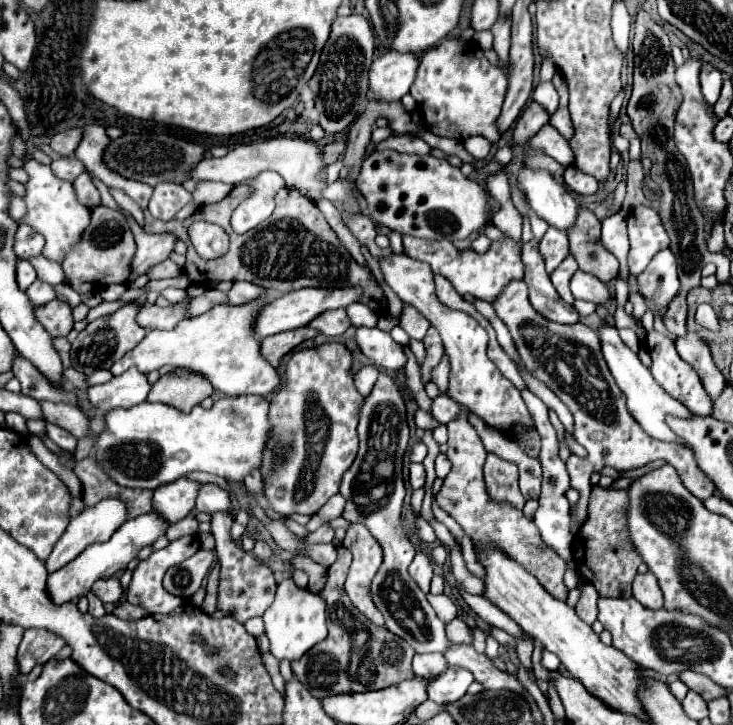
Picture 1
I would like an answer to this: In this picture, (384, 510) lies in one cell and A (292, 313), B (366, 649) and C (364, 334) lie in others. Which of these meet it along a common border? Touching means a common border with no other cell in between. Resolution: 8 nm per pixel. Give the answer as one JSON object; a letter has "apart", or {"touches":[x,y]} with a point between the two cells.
{"A":"apart","B":{"touches":[400,637]},"C":{"touches":[386,372]}}

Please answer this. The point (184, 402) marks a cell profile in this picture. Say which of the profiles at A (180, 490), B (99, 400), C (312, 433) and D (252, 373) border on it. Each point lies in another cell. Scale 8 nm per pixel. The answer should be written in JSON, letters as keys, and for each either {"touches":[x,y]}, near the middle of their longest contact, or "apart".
{"A":"apart","B":{"touches":[148,392]},"C":"apart","D":{"touches":[198,375]}}

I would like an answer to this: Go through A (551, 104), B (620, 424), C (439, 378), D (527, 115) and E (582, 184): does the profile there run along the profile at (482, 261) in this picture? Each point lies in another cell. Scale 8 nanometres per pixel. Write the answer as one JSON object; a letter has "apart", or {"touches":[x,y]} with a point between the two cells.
{"A":"apart","B":{"touches":[505,287]},"C":"apart","D":"apart","E":"apart"}

